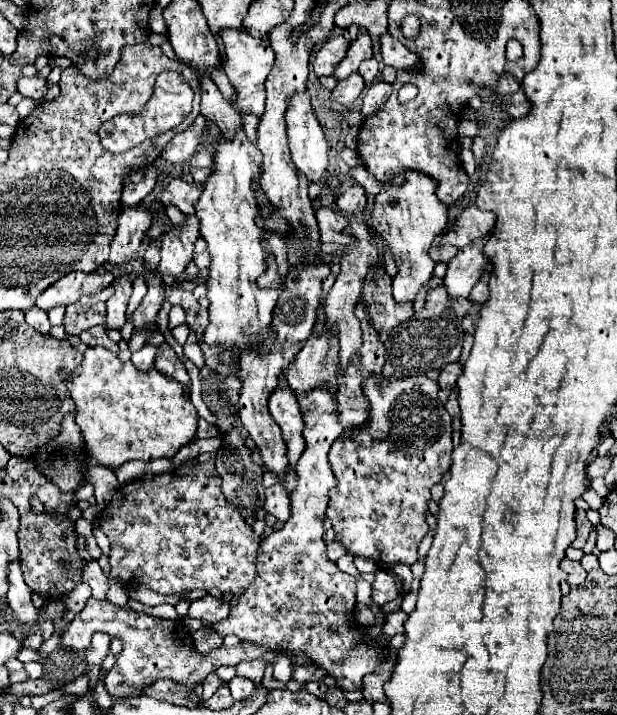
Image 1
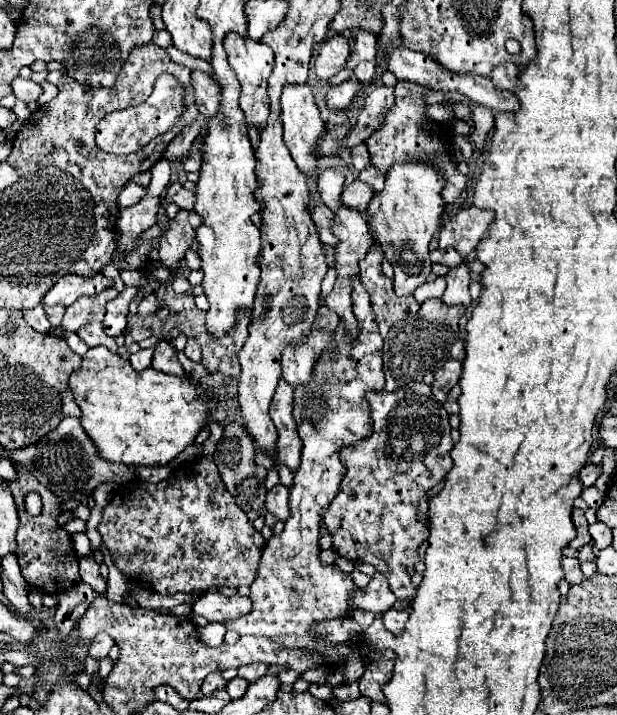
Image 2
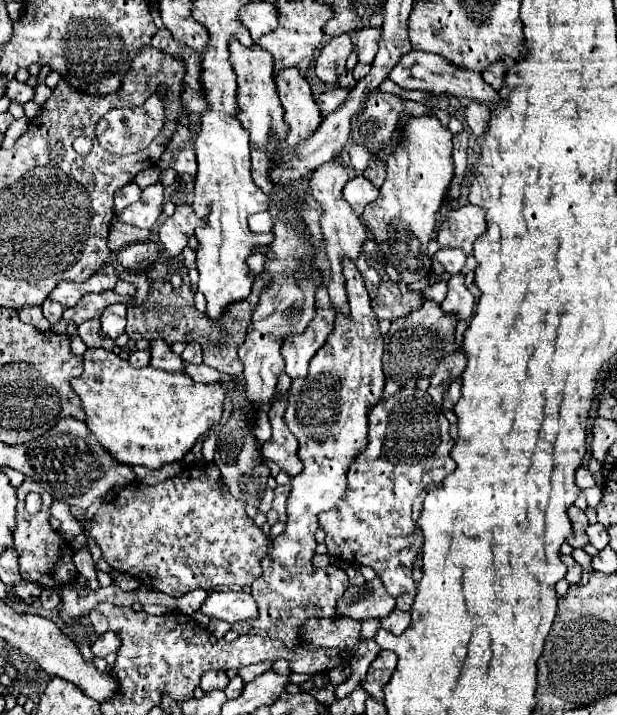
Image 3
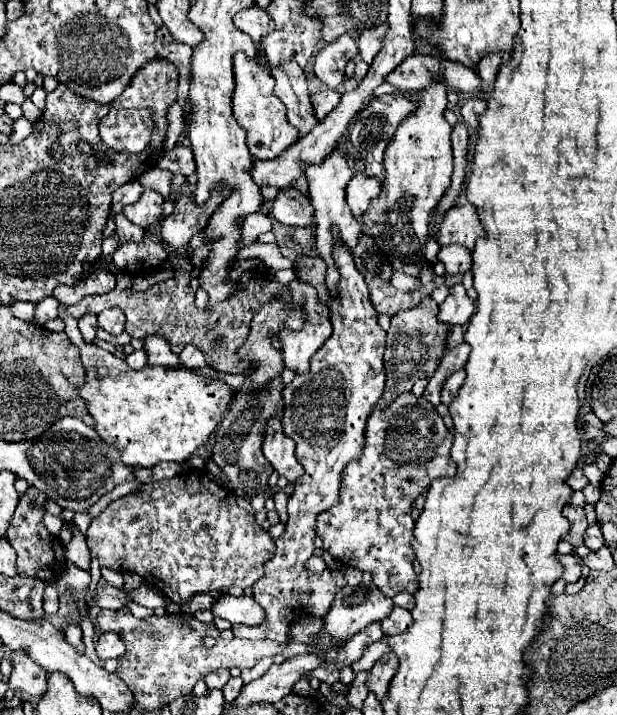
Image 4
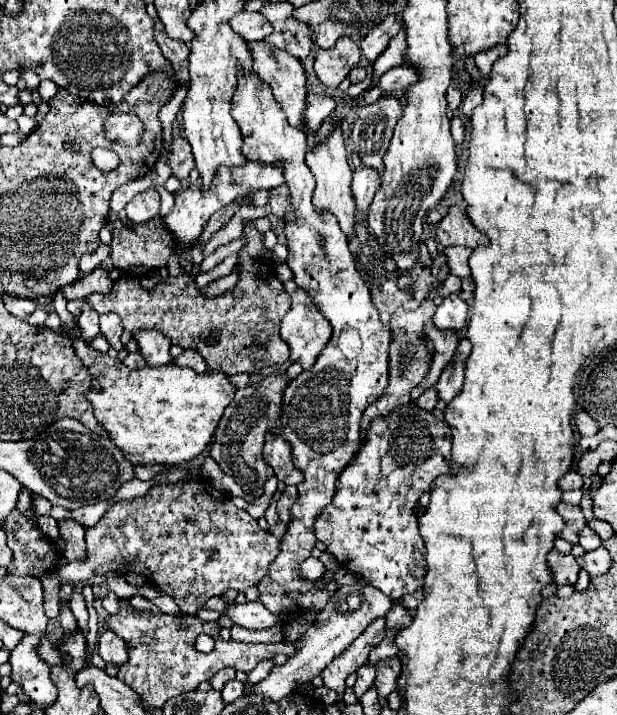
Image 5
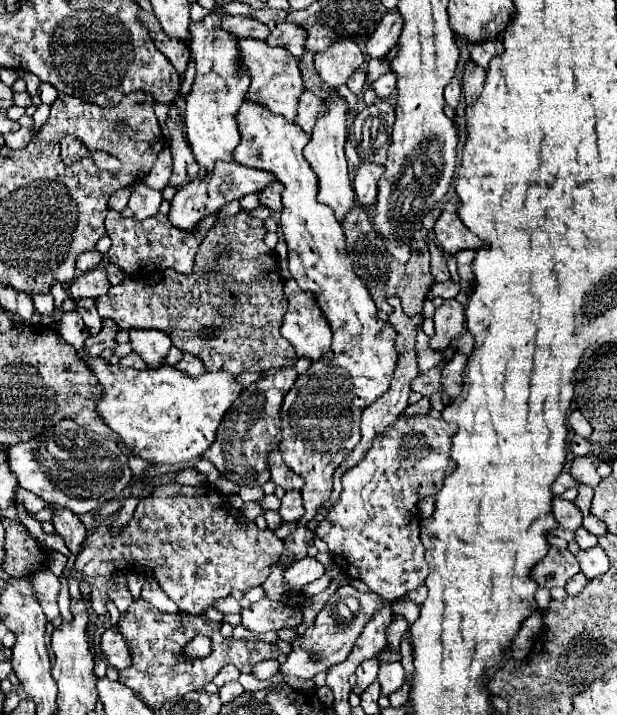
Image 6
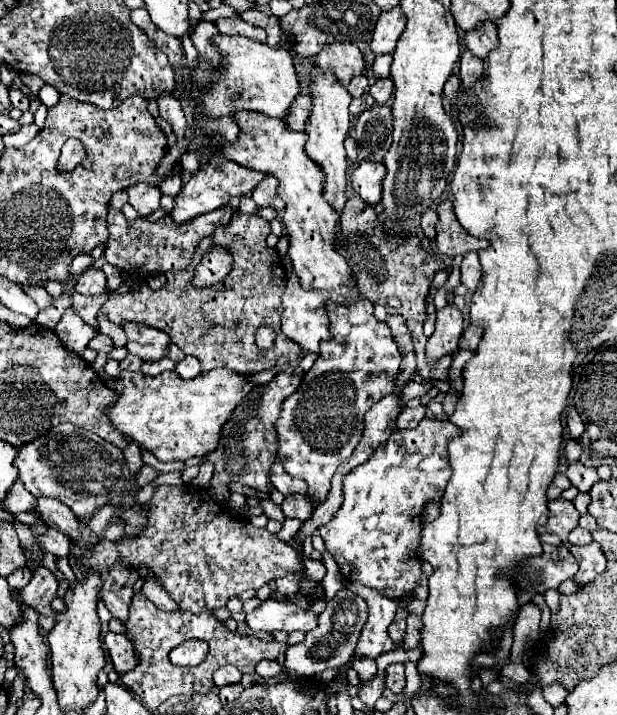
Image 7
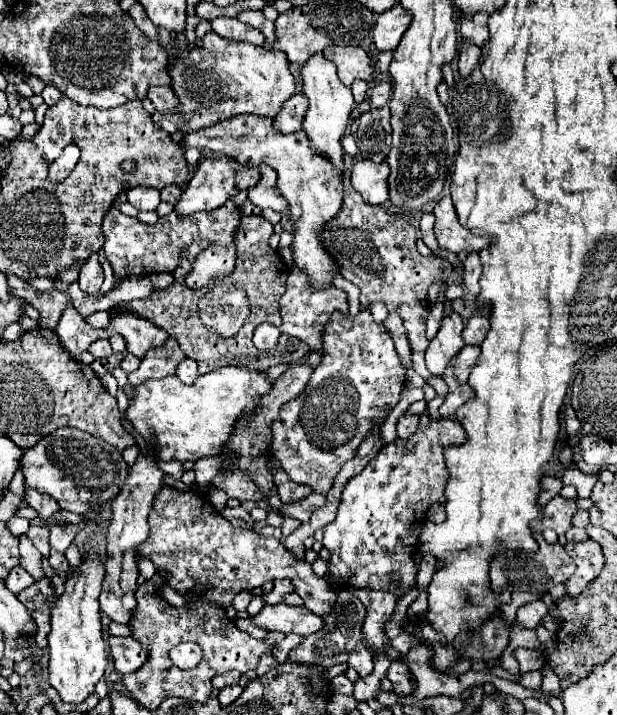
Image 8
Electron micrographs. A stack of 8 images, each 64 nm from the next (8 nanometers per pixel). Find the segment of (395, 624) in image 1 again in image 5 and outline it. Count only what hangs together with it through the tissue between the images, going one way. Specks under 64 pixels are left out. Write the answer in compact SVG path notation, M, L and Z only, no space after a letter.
M394 604L385 617L386 620L388 620L388 626L390 626L390 628L392 628L392 626L396 626L396 628L404 628L404 626L408 626L408 624L412 622L410 614L406 612L406 608L400 608L398 604Z

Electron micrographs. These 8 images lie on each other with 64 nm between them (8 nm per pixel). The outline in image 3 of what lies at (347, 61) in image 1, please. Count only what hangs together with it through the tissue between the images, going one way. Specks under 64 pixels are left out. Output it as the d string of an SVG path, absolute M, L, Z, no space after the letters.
M362 28L356 34L356 50L358 52L358 60L364 64L372 64L376 52L378 52L378 40L380 40L382 28Z

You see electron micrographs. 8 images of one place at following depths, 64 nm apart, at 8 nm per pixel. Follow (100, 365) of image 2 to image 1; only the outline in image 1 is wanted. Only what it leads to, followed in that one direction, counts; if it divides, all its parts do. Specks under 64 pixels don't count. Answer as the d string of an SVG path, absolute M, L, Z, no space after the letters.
M102 346L88 348L82 364L66 382L76 402L76 424L82 430L86 452L102 466L114 470L130 460L172 458L196 436L198 412L190 396L184 396L188 390L184 384L154 368L140 372L132 362L122 362Z

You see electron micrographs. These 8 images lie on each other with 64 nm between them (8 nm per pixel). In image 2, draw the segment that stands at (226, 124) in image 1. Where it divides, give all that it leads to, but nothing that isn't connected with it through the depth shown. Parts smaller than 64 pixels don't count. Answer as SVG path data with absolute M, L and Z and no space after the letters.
M202 70L192 72L192 88L194 88L194 104L200 114L212 118L220 110L220 100L216 100L216 88L212 88L212 80Z

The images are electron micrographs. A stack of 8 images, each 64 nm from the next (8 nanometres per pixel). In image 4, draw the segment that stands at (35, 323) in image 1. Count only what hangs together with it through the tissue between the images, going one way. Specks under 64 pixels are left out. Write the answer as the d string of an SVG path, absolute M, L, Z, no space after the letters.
M12 302L12 304L10 304L12 314L14 314L16 318L20 318L20 320L26 320L26 322L32 322L32 318L34 318L34 308L36 308L36 304L30 304L30 302Z

